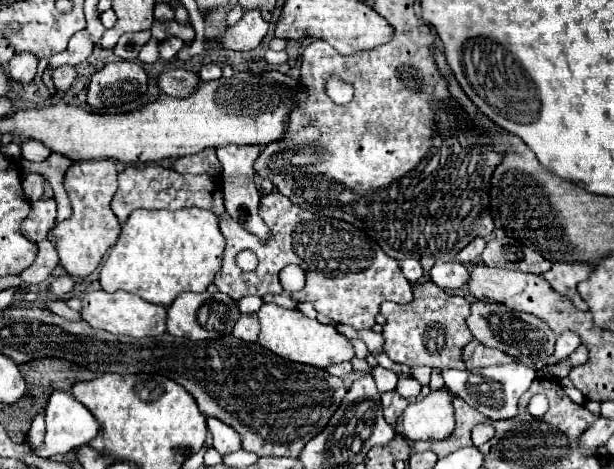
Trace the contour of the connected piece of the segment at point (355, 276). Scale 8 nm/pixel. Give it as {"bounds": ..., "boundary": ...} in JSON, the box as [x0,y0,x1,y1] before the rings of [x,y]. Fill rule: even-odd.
{"bounds":[213,190,413,328],"boundary":[[[277,190],[261,196],[259,214],[271,228],[271,242],[267,244],[259,242],[259,238],[251,232],[243,230],[237,220],[223,218],[219,222],[227,246],[221,270],[217,272],[213,284],[219,288],[219,292],[229,294],[233,300],[241,300],[247,294],[283,294],[279,272],[289,264],[301,266],[307,276],[305,288],[299,292],[291,292],[291,298],[295,302],[311,302],[319,314],[337,320],[339,324],[349,324],[353,328],[371,328],[375,324],[381,302],[391,300],[397,304],[407,304],[413,300],[411,284],[401,274],[397,260],[389,258],[355,226],[343,220],[315,216],[291,204],[289,198],[279,194]],[[243,250],[251,250],[259,258],[259,264],[253,272],[243,272],[235,262],[237,254]]]}

